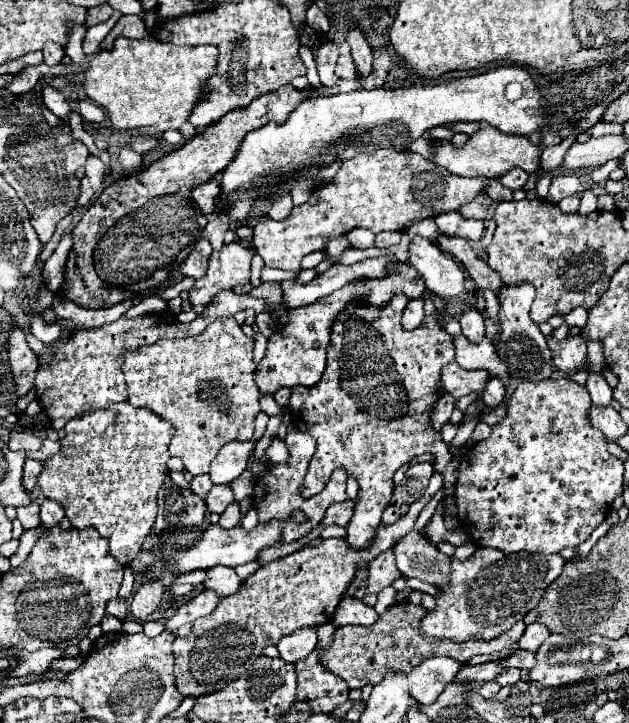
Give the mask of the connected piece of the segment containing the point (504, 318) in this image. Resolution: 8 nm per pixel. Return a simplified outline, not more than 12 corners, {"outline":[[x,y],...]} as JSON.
{"outline":[[535,288],[499,294],[497,346],[513,382],[553,374],[547,338],[529,318]]}

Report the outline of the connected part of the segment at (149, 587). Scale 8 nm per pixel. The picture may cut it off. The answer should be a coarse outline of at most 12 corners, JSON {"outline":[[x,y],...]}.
{"outline":[[145,582],[131,600],[131,614],[145,622],[165,596],[163,582]]}

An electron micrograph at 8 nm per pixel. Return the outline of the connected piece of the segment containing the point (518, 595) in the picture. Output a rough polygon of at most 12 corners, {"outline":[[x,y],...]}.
{"outline":[[451,558],[421,636],[493,640],[537,606],[565,558]]}

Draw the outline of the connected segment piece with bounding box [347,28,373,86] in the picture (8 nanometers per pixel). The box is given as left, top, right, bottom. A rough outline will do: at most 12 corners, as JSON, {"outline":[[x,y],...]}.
{"outline":[[349,28],[351,46],[361,86],[371,74],[371,46],[357,28]]}

